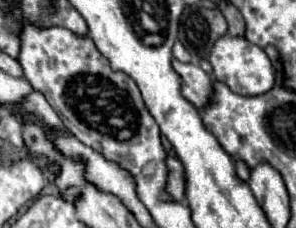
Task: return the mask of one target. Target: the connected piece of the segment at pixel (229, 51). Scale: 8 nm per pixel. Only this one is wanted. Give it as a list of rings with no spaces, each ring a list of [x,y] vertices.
[[[221,36],[217,44],[213,44],[213,52],[209,54],[209,62],[213,68],[213,78],[225,86],[229,86],[233,92],[241,96],[257,96],[265,94],[273,88],[275,82],[275,72],[271,66],[271,60],[263,52],[263,48],[255,46],[243,36]]]

